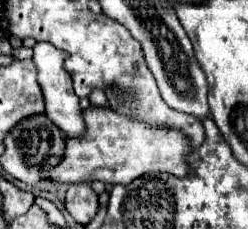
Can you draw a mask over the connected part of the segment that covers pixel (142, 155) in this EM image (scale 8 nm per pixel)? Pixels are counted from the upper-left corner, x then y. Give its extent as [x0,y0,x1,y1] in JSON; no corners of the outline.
[47,107,191,185]

